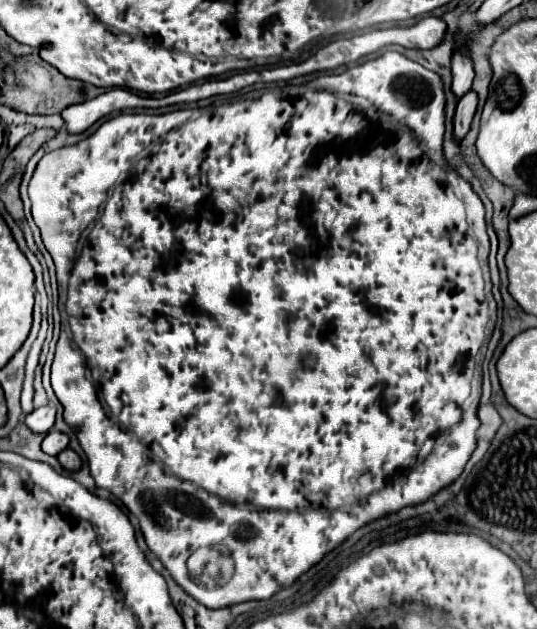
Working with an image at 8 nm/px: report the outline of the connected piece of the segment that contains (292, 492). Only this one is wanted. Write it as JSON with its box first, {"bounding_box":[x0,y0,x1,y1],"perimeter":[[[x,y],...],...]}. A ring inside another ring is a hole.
{"bounding_box":[29,51,497,609],"perimeter":[[[389,51],[389,53],[383,53],[383,55],[381,55],[381,57],[377,57],[377,59],[371,59],[371,61],[365,61],[365,63],[361,63],[361,65],[355,65],[355,67],[351,67],[351,69],[347,69],[347,71],[343,71],[343,73],[341,73],[341,74],[338,74],[338,75],[327,75],[327,74],[320,74],[320,75],[318,75],[318,76],[317,76],[317,77],[316,77],[316,78],[315,78],[315,79],[313,79],[313,80],[311,80],[311,81],[309,81],[309,82],[307,82],[307,83],[303,83],[303,84],[301,84],[301,85],[285,85],[285,87],[273,87],[273,89],[269,89],[269,91],[263,91],[263,93],[259,93],[259,95],[257,95],[257,97],[251,97],[251,96],[237,96],[237,97],[234,97],[234,98],[232,98],[232,99],[231,99],[231,102],[229,102],[229,101],[223,101],[223,102],[220,102],[220,101],[215,101],[215,102],[214,102],[214,103],[212,103],[212,104],[211,104],[211,105],[209,105],[209,106],[207,106],[207,107],[203,107],[203,108],[201,108],[201,107],[196,107],[196,108],[193,108],[193,109],[178,109],[178,110],[176,110],[176,111],[173,111],[173,113],[165,113],[165,115],[145,115],[145,113],[144,113],[144,112],[140,112],[140,113],[131,113],[131,115],[119,115],[119,117],[113,117],[113,119],[109,119],[109,121],[105,121],[105,123],[103,123],[103,125],[101,125],[101,127],[99,127],[99,129],[97,129],[97,131],[95,131],[95,133],[93,133],[93,135],[89,135],[89,137],[87,137],[87,139],[83,139],[83,141],[79,141],[79,143],[75,143],[75,145],[67,145],[67,149],[55,149],[55,153],[47,153],[47,155],[43,155],[43,157],[41,157],[41,161],[39,161],[39,163],[37,163],[37,169],[35,169],[35,173],[33,173],[33,177],[31,177],[31,181],[29,181],[29,197],[31,197],[31,213],[33,213],[33,221],[35,221],[35,225],[37,225],[37,227],[39,227],[39,231],[41,231],[41,239],[43,239],[43,243],[45,243],[45,248],[46,248],[46,249],[47,249],[47,251],[48,251],[48,252],[49,252],[49,253],[50,253],[50,255],[51,255],[51,257],[52,257],[52,259],[53,259],[53,262],[54,262],[54,265],[55,265],[55,269],[56,269],[56,278],[57,278],[57,284],[58,284],[58,294],[59,294],[59,306],[62,306],[62,305],[65,305],[65,303],[66,303],[66,300],[67,300],[67,305],[65,305],[65,307],[67,307],[67,315],[69,315],[69,325],[71,325],[71,331],[73,331],[73,341],[75,341],[75,343],[77,343],[77,345],[79,345],[79,347],[77,347],[77,345],[75,345],[75,343],[73,343],[73,341],[71,341],[71,331],[69,331],[69,329],[67,329],[67,323],[63,323],[63,325],[61,325],[61,337],[59,337],[59,343],[57,343],[57,353],[55,353],[55,359],[53,359],[53,365],[51,365],[51,385],[53,385],[53,391],[55,391],[55,395],[57,395],[57,399],[59,399],[59,403],[61,403],[61,405],[63,405],[63,409],[65,409],[65,411],[63,411],[63,419],[65,419],[65,421],[67,421],[67,425],[69,425],[69,427],[71,427],[71,429],[73,429],[73,431],[75,431],[75,435],[77,435],[77,439],[79,439],[79,443],[81,443],[81,447],[83,447],[83,451],[85,451],[85,455],[87,455],[87,459],[89,459],[89,457],[91,457],[91,461],[89,461],[89,469],[91,469],[91,477],[93,477],[93,479],[95,479],[95,485],[97,485],[97,487],[99,487],[99,489],[107,489],[107,491],[109,491],[109,493],[113,493],[113,495],[115,495],[115,497],[117,497],[117,499],[119,499],[119,501],[123,501],[123,505],[125,505],[125,507],[127,507],[127,509],[129,509],[129,511],[131,511],[131,513],[133,513],[133,515],[137,515],[137,519],[139,519],[139,523],[141,523],[141,531],[143,531],[143,537],[145,537],[145,541],[147,541],[147,545],[149,545],[149,549],[151,549],[151,551],[153,551],[153,553],[155,553],[155,555],[157,555],[157,557],[159,557],[159,561],[161,561],[161,563],[163,563],[163,567],[165,567],[165,569],[167,569],[167,571],[169,571],[169,575],[171,575],[171,577],[173,577],[173,579],[175,579],[175,583],[177,583],[177,585],[179,585],[179,587],[181,587],[181,589],[185,589],[185,593],[191,593],[191,597],[195,597],[195,599],[197,599],[197,601],[199,601],[199,603],[201,603],[201,605],[207,605],[207,609],[225,609],[225,607],[231,607],[231,605],[237,605],[237,603],[245,603],[245,601],[263,601],[263,599],[271,599],[271,597],[273,597],[273,595],[275,595],[275,593],[277,593],[277,591],[281,591],[281,589],[287,589],[287,587],[291,587],[291,585],[293,585],[293,583],[295,583],[295,581],[297,581],[297,579],[299,579],[299,577],[301,577],[301,575],[303,575],[303,573],[307,573],[307,571],[309,571],[309,569],[311,569],[311,567],[315,567],[315,565],[317,565],[317,563],[319,563],[319,561],[323,561],[323,557],[325,557],[325,555],[327,555],[327,553],[331,553],[331,551],[333,551],[333,549],[337,549],[337,547],[339,547],[339,545],[341,545],[341,543],[345,543],[345,541],[347,541],[347,539],[349,539],[349,537],[351,537],[351,535],[353,535],[353,533],[355,533],[355,531],[357,531],[357,529],[361,529],[361,527],[365,527],[365,525],[367,525],[367,523],[371,523],[371,521],[375,521],[375,519],[381,519],[381,517],[385,517],[385,515],[393,515],[393,513],[399,513],[399,511],[401,511],[401,509],[403,509],[403,507],[415,507],[415,505],[421,505],[421,503],[425,503],[425,501],[429,501],[429,499],[431,499],[431,497],[433,497],[433,495],[437,495],[437,493],[439,493],[439,491],[441,491],[441,489],[447,489],[447,487],[449,487],[449,485],[453,485],[453,483],[455,483],[455,479],[457,479],[457,477],[459,477],[459,475],[461,475],[461,473],[463,473],[463,469],[465,469],[465,465],[467,465],[467,461],[469,461],[469,459],[471,459],[471,453],[473,453],[473,451],[475,451],[475,441],[477,441],[477,429],[479,429],[479,417],[477,417],[477,405],[479,405],[479,397],[481,397],[481,387],[475,387],[475,389],[473,389],[473,391],[471,391],[471,383],[472,383],[472,381],[473,381],[473,378],[474,378],[474,377],[476,377],[476,376],[478,376],[478,375],[481,375],[481,374],[482,374],[482,373],[481,373],[481,372],[482,372],[482,369],[481,369],[481,366],[482,366],[482,362],[483,362],[483,361],[484,361],[484,359],[485,359],[485,353],[486,353],[486,349],[487,349],[487,345],[488,345],[488,341],[489,341],[489,339],[490,339],[490,337],[491,337],[491,335],[492,335],[492,332],[493,332],[493,330],[494,330],[494,327],[495,327],[495,324],[496,324],[496,321],[497,321],[497,304],[496,304],[496,302],[495,302],[495,300],[494,300],[494,297],[493,297],[493,295],[492,295],[492,292],[491,292],[491,287],[492,287],[492,285],[491,285],[491,279],[490,279],[490,272],[489,272],[489,266],[488,266],[488,257],[489,257],[489,253],[490,253],[490,241],[481,241],[481,245],[479,245],[479,243],[477,243],[477,239],[475,239],[475,235],[473,235],[473,227],[477,227],[477,231],[479,231],[479,233],[483,233],[483,235],[487,235],[487,239],[489,239],[489,236],[488,236],[488,234],[487,234],[487,223],[486,223],[486,219],[471,219],[471,223],[473,223],[473,225],[469,225],[469,223],[467,223],[467,217],[465,217],[465,205],[463,205],[463,203],[461,203],[461,201],[459,201],[459,199],[457,199],[457,197],[455,197],[455,193],[453,193],[453,191],[451,191],[451,185],[449,185],[449,181],[447,181],[447,169],[445,169],[445,167],[443,167],[443,163],[445,163],[445,161],[441,161],[441,157],[444,157],[444,154],[443,154],[443,140],[444,140],[444,135],[445,135],[445,89],[443,89],[443,81],[441,81],[441,77],[439,77],[439,75],[437,75],[437,73],[433,73],[433,71],[429,71],[429,69],[425,69],[425,67],[421,67],[421,65],[419,65],[419,63],[415,63],[415,61],[411,61],[411,59],[407,59],[407,57],[405,57],[405,55],[401,55],[401,53],[395,53],[395,51]],[[415,85],[427,85],[427,89],[435,89],[435,91],[425,91],[425,89],[423,89],[423,91],[419,91],[419,89],[417,89],[417,87],[415,87]],[[381,122],[384,122],[384,123],[385,123],[385,122],[386,122],[386,124],[387,124],[387,129],[375,129],[375,131],[374,131],[374,130],[371,130],[371,129],[374,129],[374,128],[376,128],[376,126],[377,126],[377,124],[378,124],[378,128],[380,128],[380,126],[381,126]],[[412,131],[414,131],[414,133],[415,133],[415,141],[411,141],[411,139],[409,139],[409,141],[401,141],[401,134],[403,134],[403,133],[405,133],[405,132],[412,132]],[[121,173],[129,173],[129,177],[127,177],[127,179],[125,179],[125,181],[123,181],[123,183],[119,183],[119,185],[117,185],[117,187],[115,187],[115,189],[113,189],[113,195],[111,195],[111,197],[109,197],[109,201],[107,201],[107,191],[109,191],[109,189],[111,189],[111,187],[113,187],[113,183],[115,183],[115,181],[117,181],[117,177],[119,177],[119,175],[121,175]],[[105,201],[107,201],[107,205],[105,205],[105,209],[103,209],[103,215],[101,215],[101,219],[99,219],[99,221],[97,221],[97,223],[95,223],[95,227],[93,227],[93,229],[91,229],[91,233],[87,233],[87,237],[85,237],[85,243],[83,243],[83,245],[81,245],[81,249],[79,249],[79,257],[77,257],[77,259],[75,259],[75,258],[76,258],[76,252],[75,252],[75,251],[76,251],[76,247],[77,247],[77,241],[79,241],[79,237],[81,237],[81,233],[83,233],[83,231],[85,231],[85,228],[86,228],[86,227],[87,227],[87,225],[89,225],[89,223],[91,223],[91,221],[93,221],[93,219],[95,219],[95,217],[97,217],[97,213],[99,213],[99,207],[101,207],[101,205],[103,205],[103,203],[105,203]],[[87,365],[89,365],[89,369],[91,369],[91,373],[93,373],[93,379],[95,379],[95,381],[97,381],[97,383],[99,383],[99,389],[101,389],[101,393],[103,393],[103,399],[105,399],[105,403],[107,403],[107,405],[109,405],[109,409],[111,409],[111,413],[113,413],[113,417],[115,417],[115,415],[117,415],[117,417],[119,417],[119,421],[117,421],[117,419],[111,419],[111,417],[107,417],[107,413],[105,413],[105,411],[103,411],[103,407],[101,407],[101,403],[99,403],[99,399],[97,399],[97,391],[95,391],[95,389],[93,389],[93,383],[91,383],[91,381],[89,381],[89,379],[87,379],[87,375],[85,375],[85,371],[87,371]],[[439,421],[443,421],[443,424],[440,424],[440,425],[443,425],[443,431],[445,431],[445,432],[442,432],[442,433],[440,433],[440,434],[439,434],[439,429],[437,429],[437,427],[440,427],[440,425],[439,425]],[[215,543],[219,543],[219,545],[225,545],[225,547],[227,547],[227,549],[229,549],[229,551],[231,551],[231,557],[233,557],[233,561],[235,561],[235,573],[233,573],[233,579],[229,579],[229,583],[227,583],[227,585],[223,585],[223,587],[217,587],[217,589],[205,589],[205,587],[201,587],[201,585],[197,585],[197,583],[195,583],[195,581],[191,581],[191,577],[189,577],[189,573],[187,573],[187,565],[185,565],[185,563],[187,563],[187,559],[189,559],[189,555],[191,555],[191,553],[193,553],[193,551],[197,551],[197,549],[199,549],[199,547],[207,547],[207,545],[215,545]]]}

